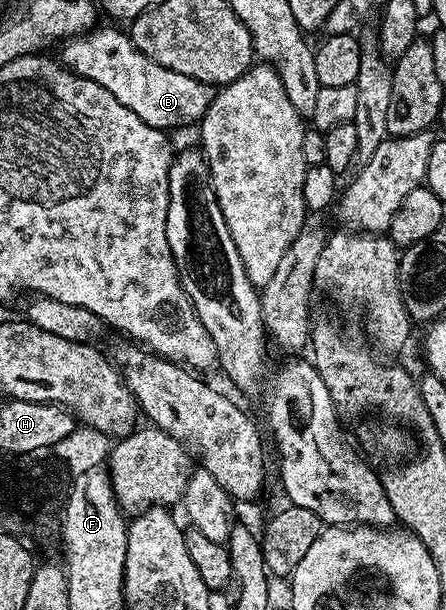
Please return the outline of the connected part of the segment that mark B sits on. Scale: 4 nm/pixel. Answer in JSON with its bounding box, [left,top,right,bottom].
[60,26,214,132]

